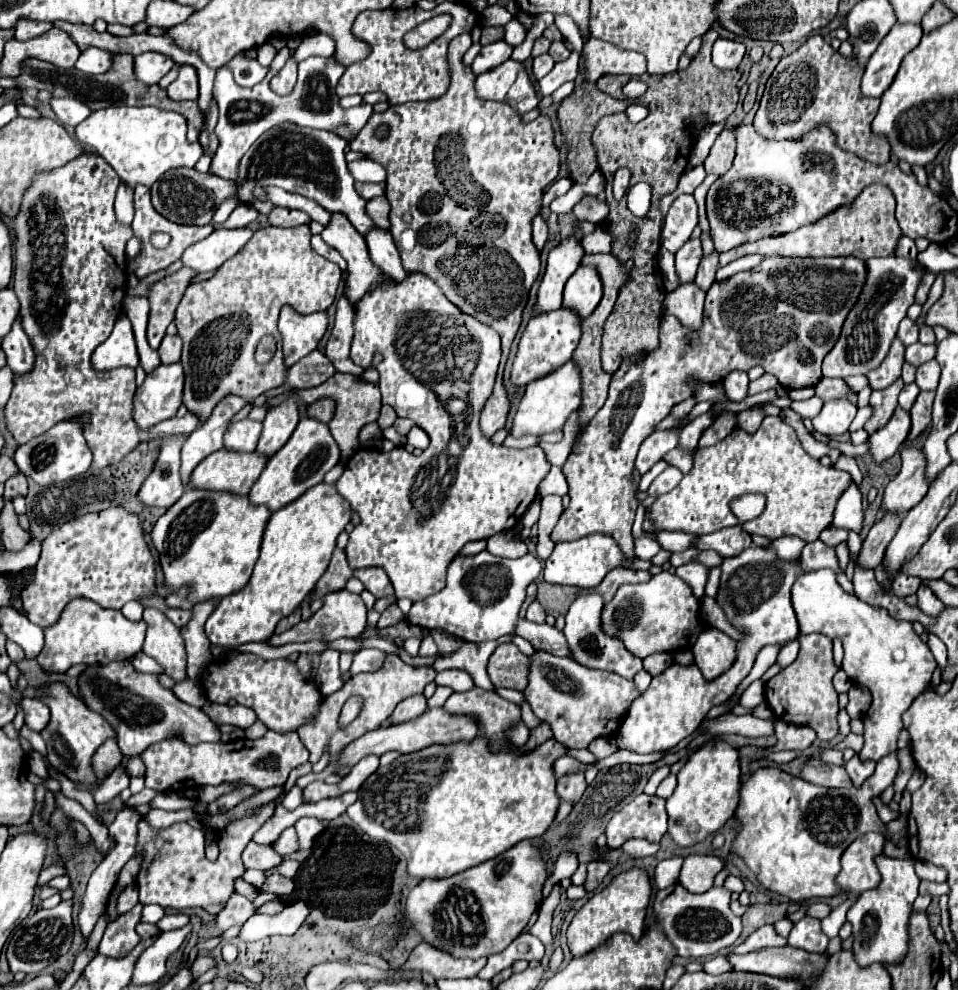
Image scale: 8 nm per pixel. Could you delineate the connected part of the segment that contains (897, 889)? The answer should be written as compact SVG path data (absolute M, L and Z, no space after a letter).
M884 853L874 857L880 883L878 887L864 891L856 897L852 907L848 909L848 921L854 927L854 955L862 967L872 963L898 963L906 955L908 945L908 919L912 911L912 903L918 897L920 879L914 873L914 859L894 859Z

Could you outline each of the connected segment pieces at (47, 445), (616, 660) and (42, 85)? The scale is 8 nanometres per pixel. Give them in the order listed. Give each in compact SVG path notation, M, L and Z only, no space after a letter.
M80 413L78 417L70 417L66 421L60 421L58 425L50 427L40 437L34 437L32 441L20 445L14 453L14 461L16 461L18 469L26 477L32 477L40 485L66 481L66 479L72 479L84 471L88 471L92 455L86 445L86 439L82 435L82 427L86 427L86 423L88 423L88 413Z
M588 593L584 597L578 597L570 605L570 609L566 613L566 627L564 627L564 637L568 641L570 657L584 667L614 671L626 679L632 679L642 669L642 661L638 661L638 657L634 657L634 653L630 653L622 645L622 641L618 641L616 637L610 637L602 629L602 617L600 617L602 607L604 607L604 601L598 593Z
M128 53L114 55L114 61L112 61L110 69L104 75L98 75L98 77L78 73L78 69L74 69L74 67L58 69L56 65L50 65L46 61L28 59L26 61L26 73L20 73L14 79L22 89L46 89L46 91L52 93L52 97L70 97L70 99L82 101L92 111L94 109L104 109L104 107L110 107L110 105L154 105L154 107L160 107L160 109L178 111L184 117L190 117L190 141L196 143L200 139L200 131L202 131L202 125L204 125L204 119L202 119L202 113L200 113L198 105L170 101L166 91L160 89L158 85L152 85L152 89L148 89L146 85L138 83L132 69L134 69L134 57L128 55Z

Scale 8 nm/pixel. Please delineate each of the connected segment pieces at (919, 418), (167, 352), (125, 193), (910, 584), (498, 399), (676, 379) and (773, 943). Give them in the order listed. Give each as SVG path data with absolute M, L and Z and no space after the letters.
M920 391L920 395L916 397L914 407L910 409L910 417L912 417L912 429L906 437L906 443L910 443L912 439L916 439L930 423L930 411L932 411L932 401L934 401L934 393L932 391Z
M164 335L160 347L158 347L158 355L160 361L164 365L168 363L178 363L180 361L180 351L182 351L182 339L178 335Z
M120 185L118 187L118 195L116 195L116 219L122 225L130 225L132 223L132 215L134 215L134 205L132 205L132 189L128 185Z
M902 573L902 575L898 575L898 577L894 579L894 593L896 593L898 597L914 595L920 585L922 585L922 579L920 579L920 577L912 577L912 575Z
M498 369L498 377L496 377L496 385L492 395L488 397L482 413L480 413L480 429L484 433L484 437L492 437L498 429L504 427L506 423L506 415L510 409L510 401L506 395L506 389L502 385L502 369Z
M766 257L758 267L750 271L740 271L724 281L714 281L706 293L704 307L704 327L696 333L682 329L680 321L673 315L664 314L660 322L660 347L642 359L624 359L620 369L612 375L608 399L604 407L594 415L582 433L580 443L572 449L564 475L570 485L570 505L560 515L552 531L552 541L580 539L592 533L602 533L618 541L626 559L634 561L634 537L632 523L638 509L638 499L634 497L636 487L630 481L634 469L634 459L640 443L652 433L654 425L660 423L672 405L690 397L690 389L684 385L686 379L698 377L708 383L718 383L726 373L740 369L748 371L754 365L762 365L766 373L780 379L786 389L814 387L820 379L820 365L826 353L834 347L840 337L846 315L856 305L866 283L866 263L858 257L824 257L824 259L786 259L786 257Z
M764 925L760 929L756 929L752 935L748 935L742 945L736 945L734 947L734 953L750 953L754 949L778 947L778 945L786 945L786 937L780 937L776 933L774 925Z

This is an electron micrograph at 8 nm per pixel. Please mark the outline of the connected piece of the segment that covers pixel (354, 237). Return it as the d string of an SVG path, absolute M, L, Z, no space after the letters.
M332 213L330 223L324 227L321 233L322 239L340 251L340 255L348 261L348 299L352 305L362 299L362 295L370 289L370 285L376 285L382 271L374 267L374 263L368 257L366 241L364 237L346 221L344 213Z

